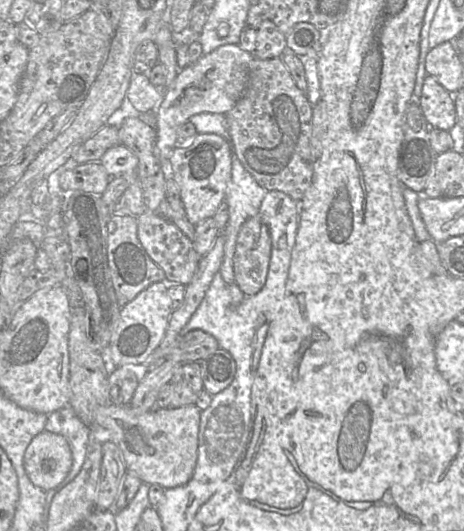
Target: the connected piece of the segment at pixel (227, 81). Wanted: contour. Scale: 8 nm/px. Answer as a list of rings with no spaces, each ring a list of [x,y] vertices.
[[[225,45],[180,70],[155,112],[156,156],[166,180],[173,178],[170,158],[176,148],[179,127],[189,122],[191,117],[201,113],[226,117],[246,91],[253,59],[252,55],[238,45]]]

